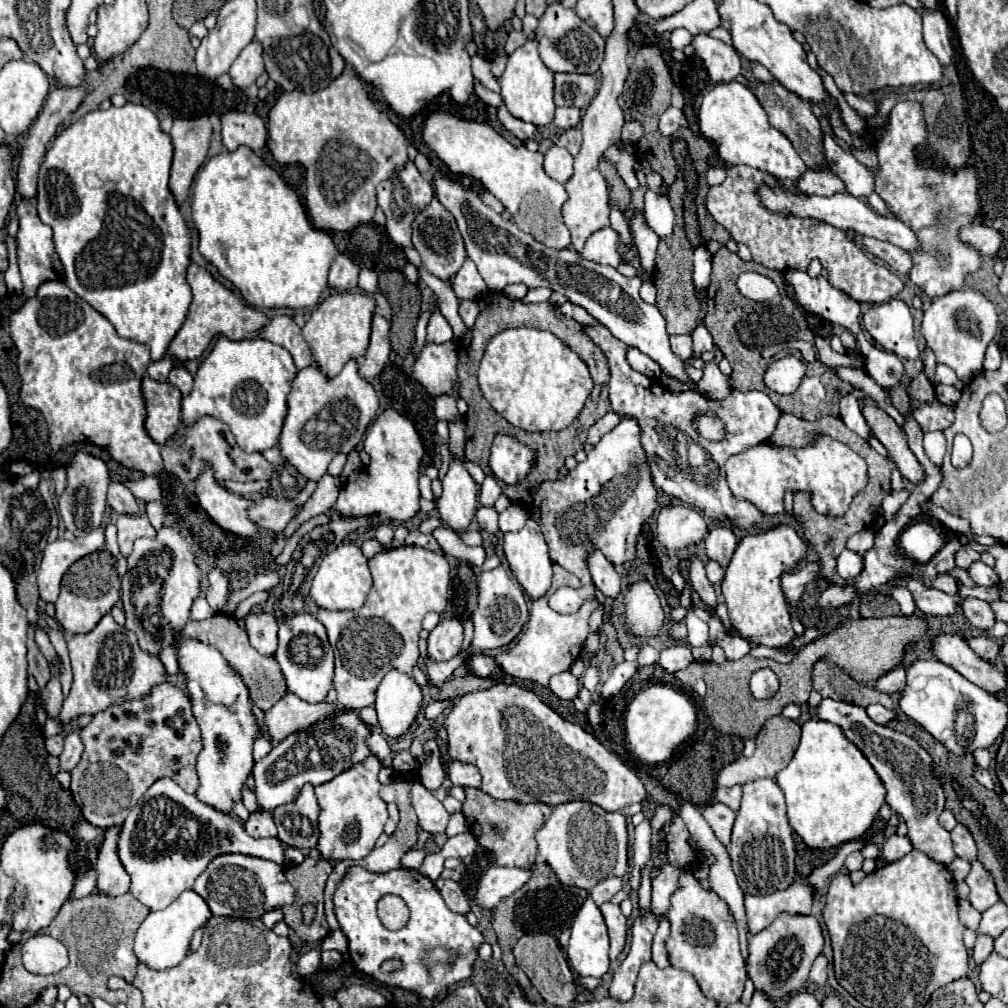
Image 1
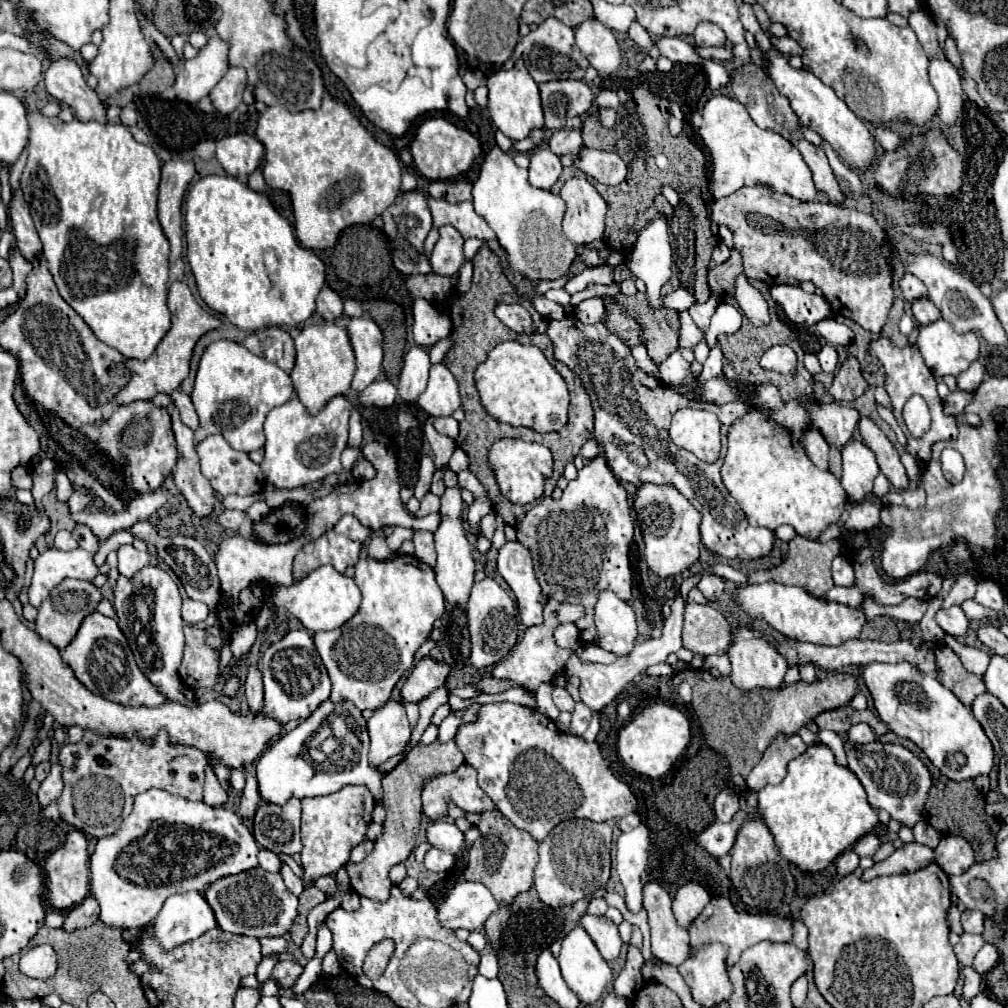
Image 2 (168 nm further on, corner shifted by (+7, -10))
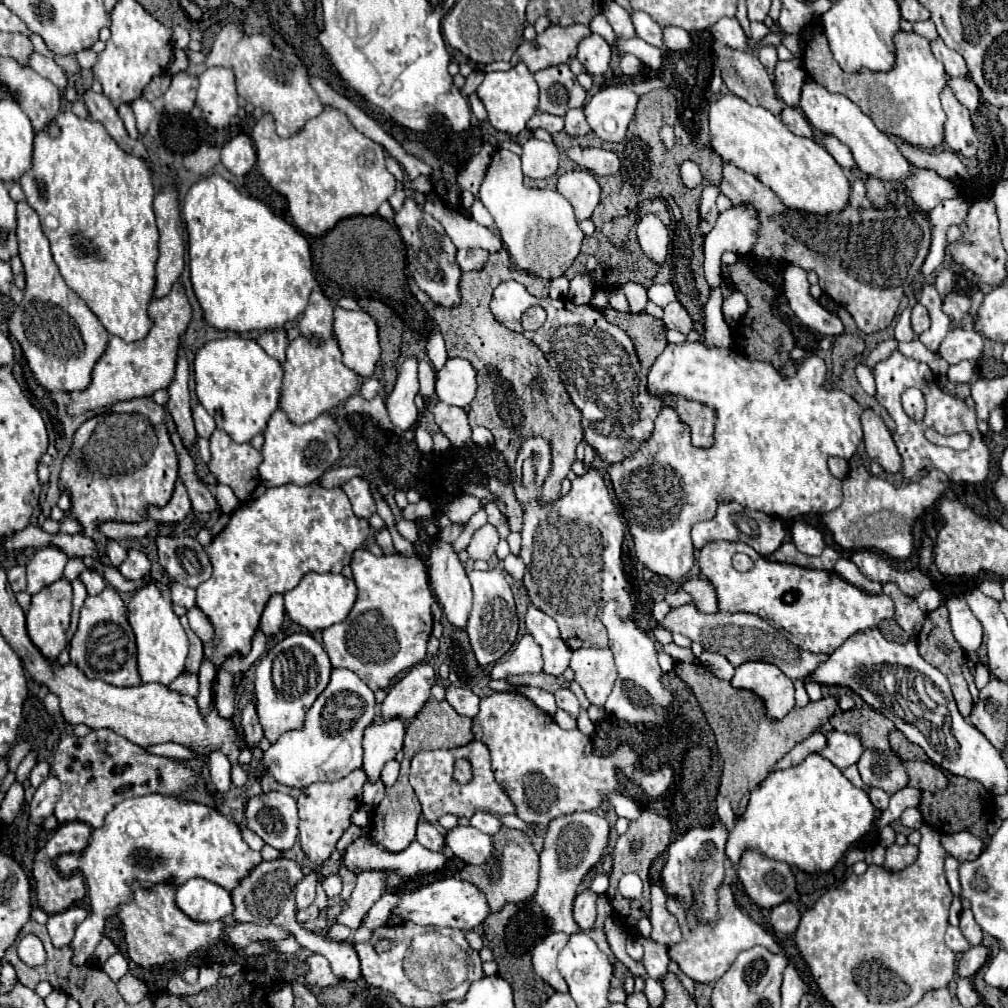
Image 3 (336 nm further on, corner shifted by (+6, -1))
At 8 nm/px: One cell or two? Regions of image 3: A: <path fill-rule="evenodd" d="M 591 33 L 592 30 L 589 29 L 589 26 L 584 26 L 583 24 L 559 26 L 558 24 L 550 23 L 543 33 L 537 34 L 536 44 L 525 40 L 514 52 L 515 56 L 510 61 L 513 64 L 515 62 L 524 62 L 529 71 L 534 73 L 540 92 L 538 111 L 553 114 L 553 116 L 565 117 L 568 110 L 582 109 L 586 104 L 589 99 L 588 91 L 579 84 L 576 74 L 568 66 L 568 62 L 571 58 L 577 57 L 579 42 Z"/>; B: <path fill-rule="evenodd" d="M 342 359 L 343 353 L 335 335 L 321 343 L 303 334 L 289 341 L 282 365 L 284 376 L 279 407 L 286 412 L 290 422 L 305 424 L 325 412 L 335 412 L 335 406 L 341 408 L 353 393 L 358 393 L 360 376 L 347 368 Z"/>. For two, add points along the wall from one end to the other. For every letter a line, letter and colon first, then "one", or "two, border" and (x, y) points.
A: two, border (567, 64), (561, 62), (539, 69), (534, 73)
B: one

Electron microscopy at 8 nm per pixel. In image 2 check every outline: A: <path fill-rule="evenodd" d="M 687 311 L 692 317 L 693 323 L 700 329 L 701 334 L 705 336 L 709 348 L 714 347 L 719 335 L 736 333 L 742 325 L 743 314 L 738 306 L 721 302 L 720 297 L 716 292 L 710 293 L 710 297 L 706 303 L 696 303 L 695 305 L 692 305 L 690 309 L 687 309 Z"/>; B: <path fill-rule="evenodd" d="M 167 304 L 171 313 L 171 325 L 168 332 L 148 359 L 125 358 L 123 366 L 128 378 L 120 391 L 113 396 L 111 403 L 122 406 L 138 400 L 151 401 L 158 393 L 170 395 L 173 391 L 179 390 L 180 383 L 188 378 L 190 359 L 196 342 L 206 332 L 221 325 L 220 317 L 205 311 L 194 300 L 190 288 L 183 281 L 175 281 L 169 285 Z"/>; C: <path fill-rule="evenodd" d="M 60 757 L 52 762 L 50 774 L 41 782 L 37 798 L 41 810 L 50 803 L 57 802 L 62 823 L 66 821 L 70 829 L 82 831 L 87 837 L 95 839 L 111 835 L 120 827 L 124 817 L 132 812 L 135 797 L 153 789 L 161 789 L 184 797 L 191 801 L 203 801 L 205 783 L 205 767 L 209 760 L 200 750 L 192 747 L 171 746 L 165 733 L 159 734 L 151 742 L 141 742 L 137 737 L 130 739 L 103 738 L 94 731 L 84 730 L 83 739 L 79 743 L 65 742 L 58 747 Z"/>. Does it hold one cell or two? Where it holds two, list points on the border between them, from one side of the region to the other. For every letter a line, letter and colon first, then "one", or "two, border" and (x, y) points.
A: two, border (720, 301), (713, 312), (705, 334)
B: one
C: two, border (57, 759), (60, 765), (62, 782), (62, 790), (57, 801)

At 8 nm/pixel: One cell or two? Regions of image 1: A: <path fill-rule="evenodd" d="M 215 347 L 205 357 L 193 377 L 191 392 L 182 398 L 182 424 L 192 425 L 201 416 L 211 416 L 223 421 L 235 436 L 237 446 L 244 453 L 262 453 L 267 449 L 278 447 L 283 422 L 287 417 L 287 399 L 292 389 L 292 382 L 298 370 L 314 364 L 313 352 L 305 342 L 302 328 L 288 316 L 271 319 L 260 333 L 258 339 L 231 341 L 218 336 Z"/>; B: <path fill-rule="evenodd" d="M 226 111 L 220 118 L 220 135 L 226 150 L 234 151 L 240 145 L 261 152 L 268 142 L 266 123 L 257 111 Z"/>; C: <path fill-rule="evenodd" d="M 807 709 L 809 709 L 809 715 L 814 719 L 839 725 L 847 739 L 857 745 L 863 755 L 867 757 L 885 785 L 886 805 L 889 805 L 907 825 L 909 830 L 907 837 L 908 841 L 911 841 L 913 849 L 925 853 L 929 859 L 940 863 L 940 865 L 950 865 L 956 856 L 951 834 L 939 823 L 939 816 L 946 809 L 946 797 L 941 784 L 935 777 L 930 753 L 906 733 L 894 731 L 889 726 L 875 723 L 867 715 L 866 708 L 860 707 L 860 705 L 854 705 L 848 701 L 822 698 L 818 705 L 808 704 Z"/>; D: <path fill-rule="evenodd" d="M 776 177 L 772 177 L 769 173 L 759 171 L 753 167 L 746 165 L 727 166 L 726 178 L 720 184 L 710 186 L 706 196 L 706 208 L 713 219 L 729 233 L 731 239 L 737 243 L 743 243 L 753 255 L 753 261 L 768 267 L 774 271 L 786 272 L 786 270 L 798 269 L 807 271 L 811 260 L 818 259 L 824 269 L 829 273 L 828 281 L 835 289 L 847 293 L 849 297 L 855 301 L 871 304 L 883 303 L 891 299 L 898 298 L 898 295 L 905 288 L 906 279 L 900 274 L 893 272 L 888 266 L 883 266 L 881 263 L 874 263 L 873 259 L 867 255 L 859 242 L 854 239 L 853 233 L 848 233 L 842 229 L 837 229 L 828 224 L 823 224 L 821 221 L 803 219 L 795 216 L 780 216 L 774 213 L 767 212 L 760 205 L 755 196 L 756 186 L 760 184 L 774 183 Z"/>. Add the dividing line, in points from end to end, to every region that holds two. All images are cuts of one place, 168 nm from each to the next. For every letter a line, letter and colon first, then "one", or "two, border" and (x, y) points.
A: two, border (260, 338), (262, 337), (280, 344), (290, 354), (297, 370)
B: one
C: one
D: one

